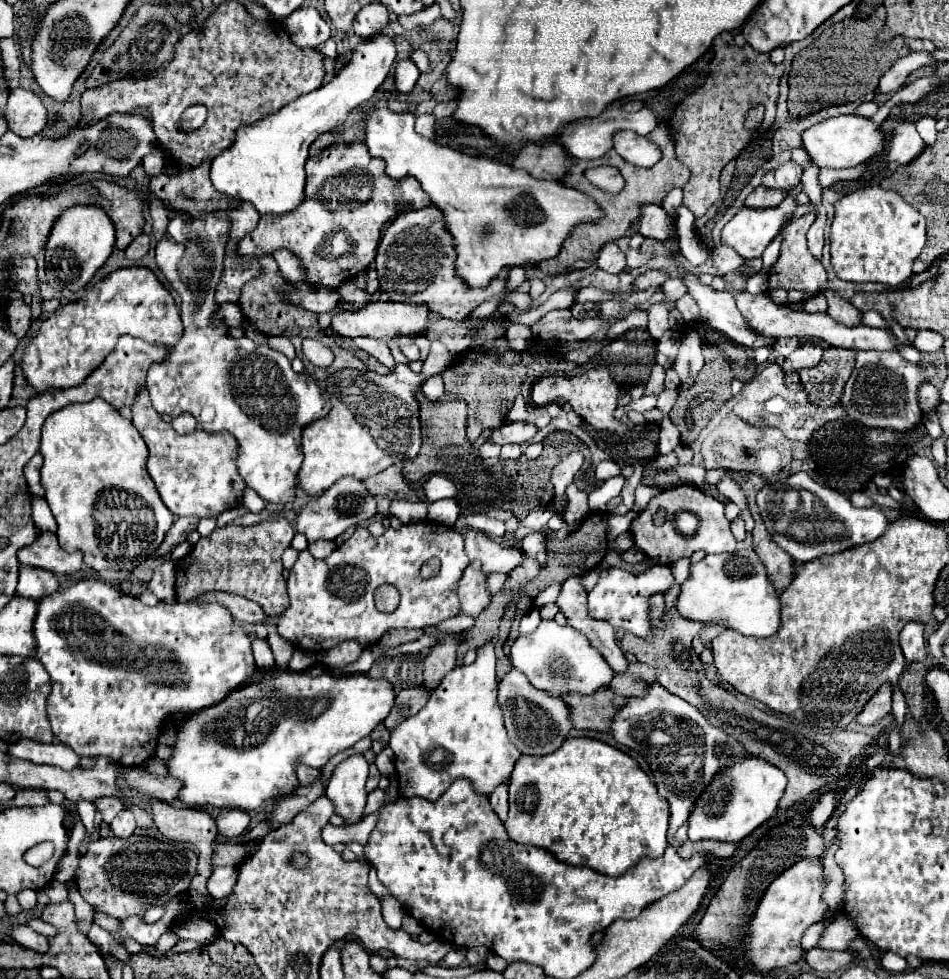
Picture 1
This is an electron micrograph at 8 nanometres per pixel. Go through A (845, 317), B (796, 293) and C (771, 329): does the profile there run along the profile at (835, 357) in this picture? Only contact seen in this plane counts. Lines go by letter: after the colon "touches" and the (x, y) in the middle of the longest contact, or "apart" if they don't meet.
A: apart
B: apart
C: touches (841, 346)

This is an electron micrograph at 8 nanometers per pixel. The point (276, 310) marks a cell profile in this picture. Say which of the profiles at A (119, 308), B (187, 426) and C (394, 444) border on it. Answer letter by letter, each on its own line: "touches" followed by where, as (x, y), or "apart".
A: apart
B: apart
C: touches (349, 367)

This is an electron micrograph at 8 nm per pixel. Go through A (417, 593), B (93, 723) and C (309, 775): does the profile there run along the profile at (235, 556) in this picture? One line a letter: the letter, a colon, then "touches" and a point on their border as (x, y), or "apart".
A: touches (288, 598)
B: touches (184, 602)
C: apart

